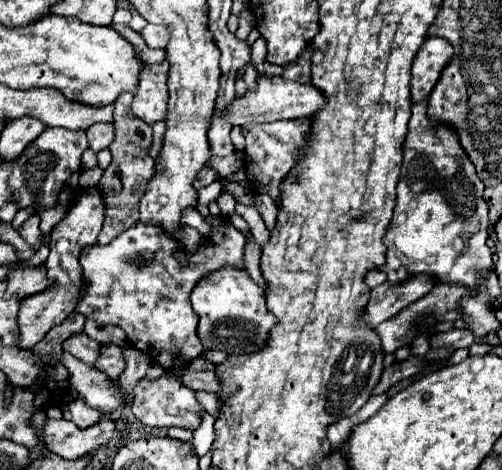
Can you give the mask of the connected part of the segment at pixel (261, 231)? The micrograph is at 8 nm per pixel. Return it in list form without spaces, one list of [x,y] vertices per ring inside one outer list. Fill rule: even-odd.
[[[239,204],[239,206],[237,206],[237,214],[241,214],[241,216],[247,220],[255,242],[259,242],[259,246],[263,246],[265,240],[269,240],[269,230],[267,230],[265,222],[261,220],[259,212],[257,212],[253,206],[241,206],[241,204]]]

